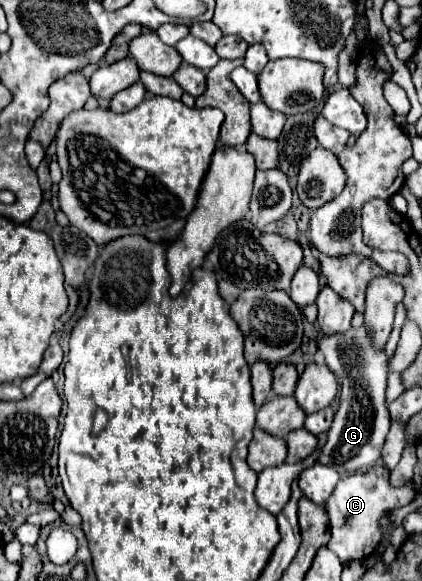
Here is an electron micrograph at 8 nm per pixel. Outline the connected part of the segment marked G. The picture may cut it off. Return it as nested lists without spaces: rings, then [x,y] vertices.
[[[363,326],[349,328],[345,334],[337,336],[323,336],[319,350],[325,364],[341,378],[341,406],[317,462],[331,466],[337,472],[353,472],[363,466],[373,466],[381,458],[381,448],[389,432],[389,410],[385,404],[389,358],[383,350],[373,350]]]

